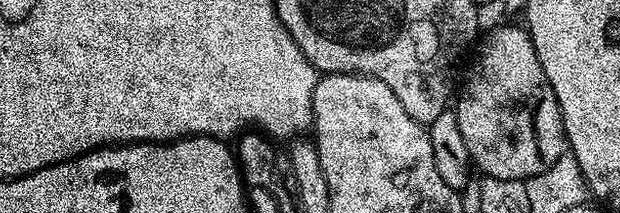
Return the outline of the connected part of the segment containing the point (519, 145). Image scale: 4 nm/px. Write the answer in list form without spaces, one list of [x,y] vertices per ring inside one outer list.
[[[500,25],[497,29],[490,30],[488,38],[482,41],[479,42],[481,45],[480,54],[476,57],[476,70],[473,71],[468,86],[459,90],[454,101],[458,127],[462,131],[462,139],[473,166],[483,176],[525,182],[546,171],[560,157],[565,156],[566,138],[558,99],[550,87],[550,79],[546,79],[546,71],[542,71],[542,63],[538,63],[538,51],[534,51],[532,36],[527,28]]]

